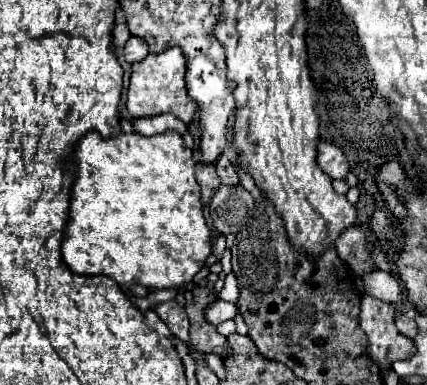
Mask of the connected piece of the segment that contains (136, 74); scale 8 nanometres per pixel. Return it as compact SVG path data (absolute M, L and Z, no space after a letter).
M176 46L158 54L148 54L144 60L132 64L128 100L126 100L128 112L132 116L156 116L156 114L170 112L188 124L196 114L198 106L186 94L184 74L186 74L186 60L182 50Z

